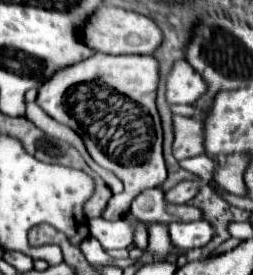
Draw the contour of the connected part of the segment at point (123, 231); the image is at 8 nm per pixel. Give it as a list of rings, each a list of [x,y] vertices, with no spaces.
[[[130,213],[116,221],[107,221],[101,217],[93,219],[95,220],[88,221],[90,234],[100,242],[106,252],[128,249],[132,245],[130,221],[134,217]]]

